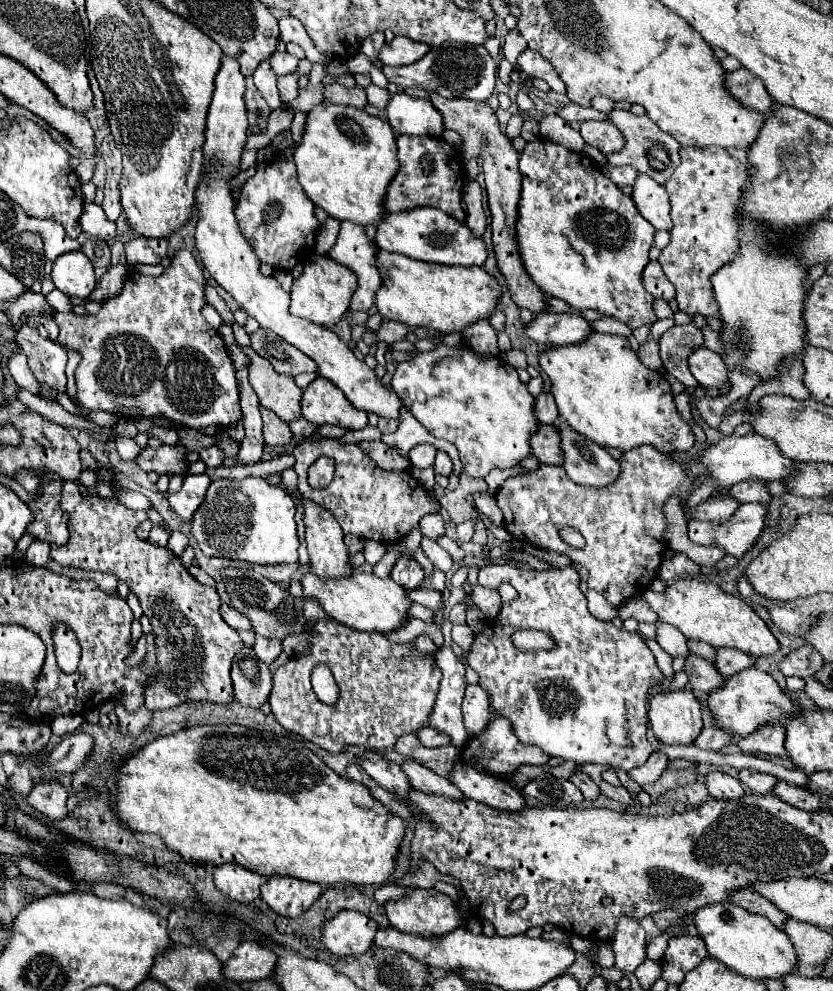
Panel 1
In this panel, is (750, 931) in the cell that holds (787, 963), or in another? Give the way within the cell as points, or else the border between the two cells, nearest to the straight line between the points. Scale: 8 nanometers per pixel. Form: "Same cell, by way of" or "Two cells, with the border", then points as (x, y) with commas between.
Same cell, by way of (766, 948)

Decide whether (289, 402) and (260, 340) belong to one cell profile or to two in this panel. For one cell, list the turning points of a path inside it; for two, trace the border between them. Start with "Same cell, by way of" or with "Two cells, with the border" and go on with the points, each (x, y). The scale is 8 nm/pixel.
Two cells, with the border (251, 346), (261, 357), (271, 362), (275, 371), (285, 375), (292, 375), (296, 378)

